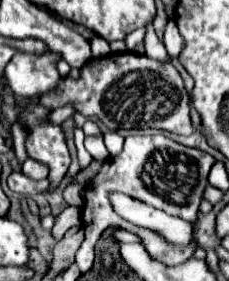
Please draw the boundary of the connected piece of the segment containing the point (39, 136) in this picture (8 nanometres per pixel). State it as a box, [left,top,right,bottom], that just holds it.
[21,106,71,186]

